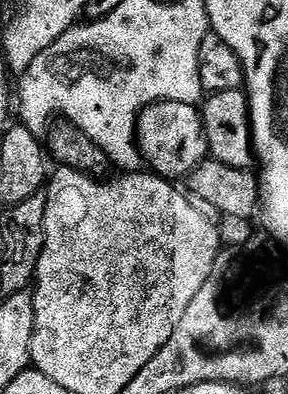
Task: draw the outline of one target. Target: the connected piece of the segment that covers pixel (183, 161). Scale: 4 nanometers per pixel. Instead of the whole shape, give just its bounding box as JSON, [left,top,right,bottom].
[135,101,208,179]

